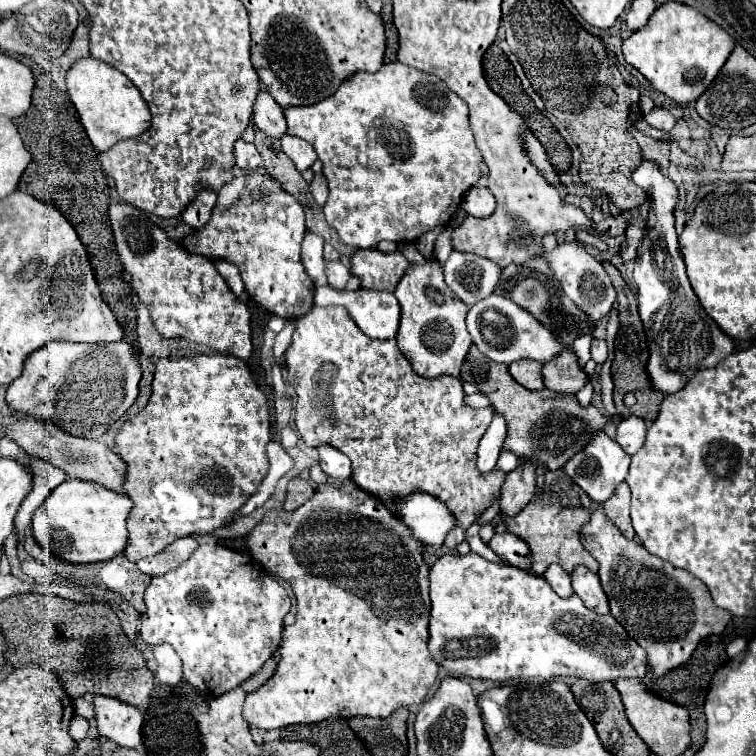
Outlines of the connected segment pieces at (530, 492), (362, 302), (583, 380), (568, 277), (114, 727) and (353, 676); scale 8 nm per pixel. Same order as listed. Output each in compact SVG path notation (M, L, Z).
M521 463L513 473L505 477L501 485L501 513L517 515L533 497L537 487L537 475L531 463Z
M323 285L323 287L315 289L315 305L319 305L319 307L327 307L327 305L343 305L343 307L347 307L353 321L371 339L383 339L383 341L385 339L395 339L395 335L399 331L401 307L399 307L399 301L393 297L393 293L387 293L387 291L357 289L357 291L349 291L349 293L339 293L339 291L331 289L329 285Z
M573 349L561 351L555 359L543 365L543 383L549 391L575 395L583 385L587 385L587 381L589 375L583 371Z
M561 243L557 245L551 253L543 251L541 257L545 257L551 265L551 269L555 271L557 279L561 281L561 287L565 291L565 295L587 315L589 325L597 327L601 323L601 319L611 311L613 303L615 303L615 289L611 285L609 275L605 273L603 265L585 251L585 247L581 247L579 243Z
M95 695L95 719L103 737L121 747L137 747L141 743L143 711L113 697Z
M343 481L341 485L323 483L315 489L313 497L299 509L269 511L263 517L263 521L257 523L253 527L253 531L247 535L247 547L257 563L261 563L269 573L279 575L293 587L293 593L297 599L297 621L291 627L283 629L283 639L279 645L281 661L277 665L275 675L265 685L261 685L257 691L249 693L245 699L243 717L249 723L249 727L271 731L271 729L282 729L285 725L295 725L295 723L307 723L307 721L319 723L319 721L325 721L331 717L343 717L343 719L351 719L357 715L389 717L389 713L399 707L421 705L425 701L427 691L431 689L431 685L435 683L437 673L439 673L439 667L433 663L429 649L427 649L427 623L429 623L429 609L431 609L429 567L423 559L423 545L419 545L419 541L413 537L411 529L407 529L407 525L401 519L397 519L379 499L361 491L353 481Z

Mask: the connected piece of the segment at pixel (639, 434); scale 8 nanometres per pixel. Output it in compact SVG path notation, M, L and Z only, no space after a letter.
M631 415L627 419L623 419L619 425L617 425L617 443L623 447L625 453L637 453L643 443L645 443L645 421Z

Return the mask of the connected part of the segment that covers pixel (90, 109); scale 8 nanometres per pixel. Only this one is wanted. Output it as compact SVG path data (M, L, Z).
M85 57L71 65L65 79L69 97L97 151L107 151L111 145L115 145L115 141L123 137L133 137L151 125L151 115L139 89L131 83L129 77L119 73L115 67L95 57Z

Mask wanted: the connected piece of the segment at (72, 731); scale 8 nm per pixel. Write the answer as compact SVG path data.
M75 715L75 717L71 719L71 725L69 725L69 735L79 743L79 741L83 741L83 739L85 739L87 729L89 729L87 719L83 719L81 715Z

